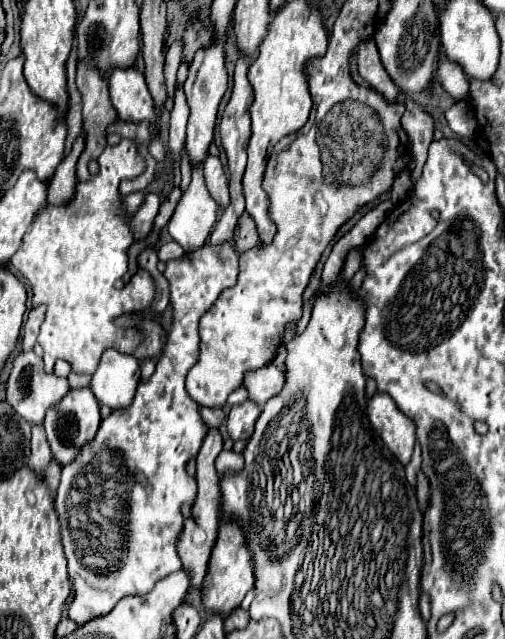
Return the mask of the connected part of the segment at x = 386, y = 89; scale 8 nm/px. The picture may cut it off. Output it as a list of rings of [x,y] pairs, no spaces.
[[[366,40],[358,46],[356,50],[356,56],[358,56],[358,70],[360,70],[360,76],[364,80],[368,80],[388,102],[394,102],[396,100],[396,94],[400,92],[398,86],[390,80],[388,72],[384,70],[382,66],[382,60],[380,60],[380,54],[378,54],[378,48],[376,48],[376,42],[374,40]]]

